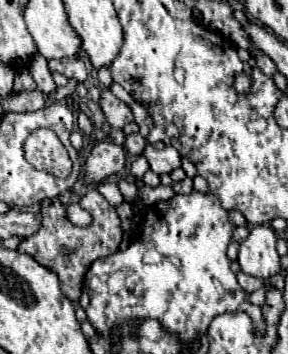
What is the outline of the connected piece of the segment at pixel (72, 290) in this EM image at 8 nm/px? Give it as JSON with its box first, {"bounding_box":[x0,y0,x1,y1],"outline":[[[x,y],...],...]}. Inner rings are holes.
{"bounding_box":[17,197,121,301],"outline":[[[95,197],[95,213],[93,213],[93,223],[89,227],[75,227],[65,217],[62,209],[64,206],[59,201],[41,205],[41,211],[39,211],[41,229],[37,233],[33,233],[31,237],[23,239],[23,243],[17,249],[21,253],[31,255],[37,263],[47,267],[49,271],[55,271],[61,281],[61,291],[71,301],[77,301],[81,297],[83,277],[85,277],[87,269],[91,267],[91,263],[95,259],[115,253],[121,243],[121,221],[119,221],[115,209],[107,201],[103,203],[101,199],[103,197]]]}

